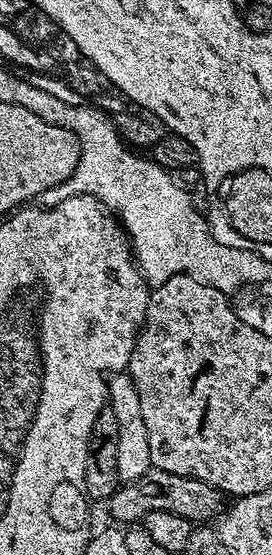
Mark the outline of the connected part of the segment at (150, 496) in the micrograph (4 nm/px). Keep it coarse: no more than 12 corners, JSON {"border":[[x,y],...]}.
{"border":[[149,468],[108,501],[117,523],[154,510],[205,523],[224,494],[189,476]]}

